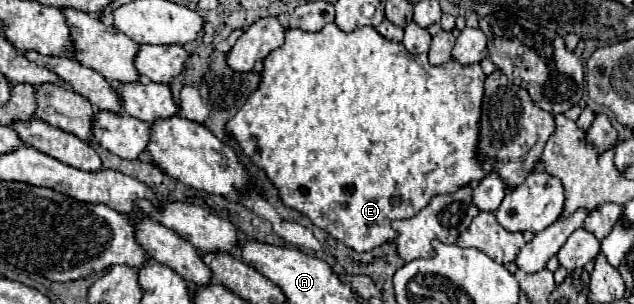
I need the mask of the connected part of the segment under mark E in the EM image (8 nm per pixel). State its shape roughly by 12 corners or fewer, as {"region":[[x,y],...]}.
{"region":[[288,28],[226,122],[356,252],[492,172],[480,64]]}

